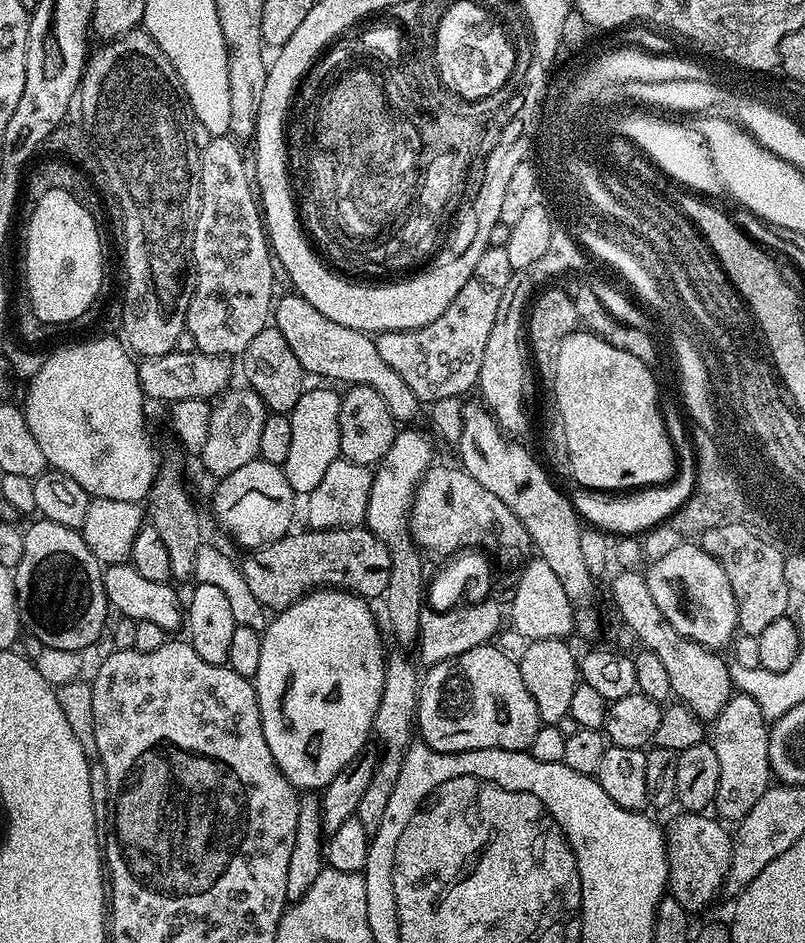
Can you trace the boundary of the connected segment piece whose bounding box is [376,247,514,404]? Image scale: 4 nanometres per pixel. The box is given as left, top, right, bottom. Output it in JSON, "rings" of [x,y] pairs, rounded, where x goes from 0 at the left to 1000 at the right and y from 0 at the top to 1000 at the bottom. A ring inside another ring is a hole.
{"rings":[[[607,262],[599,274],[594,274],[579,303],[569,308],[569,316],[564,316],[539,341],[514,351],[482,351],[468,355],[471,375],[492,384],[499,401],[523,427],[535,428],[560,420],[576,422],[585,411],[588,415],[595,408],[599,375],[604,375],[604,363],[614,347],[619,323],[637,287],[629,265]]]}

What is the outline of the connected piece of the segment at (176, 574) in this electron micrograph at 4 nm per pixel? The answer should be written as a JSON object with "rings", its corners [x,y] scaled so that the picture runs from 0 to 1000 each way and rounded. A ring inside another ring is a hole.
{"rings":[[[222,478],[214,479],[209,485],[198,489],[194,497],[194,509],[181,527],[181,547],[186,558],[196,562],[201,575],[211,591],[214,615],[235,614],[241,604],[241,592],[246,592],[246,583],[251,576],[248,569],[248,543],[229,514],[229,488]]]}

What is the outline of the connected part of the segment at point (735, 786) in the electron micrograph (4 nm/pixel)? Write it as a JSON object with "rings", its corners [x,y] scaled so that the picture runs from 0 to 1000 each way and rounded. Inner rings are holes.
{"rings":[[[914,734],[882,768],[882,788],[892,800],[892,838],[887,861],[896,871],[918,872],[937,859],[937,850],[952,842],[961,824],[957,812],[955,769],[942,744],[925,734]],[[884,772],[884,774],[883,774]],[[884,778],[884,782],[883,782]]]}

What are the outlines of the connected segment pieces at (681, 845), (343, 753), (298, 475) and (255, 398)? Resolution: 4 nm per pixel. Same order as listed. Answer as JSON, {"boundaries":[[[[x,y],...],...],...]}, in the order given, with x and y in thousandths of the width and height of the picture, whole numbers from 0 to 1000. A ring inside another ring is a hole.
{"boundaries":[[[[850,861],[827,878],[830,896],[830,942],[855,968],[870,967],[893,947],[907,923],[911,883],[893,869],[868,861]],[[899,877],[899,878],[898,878]]],[[[399,624],[391,628],[384,628],[370,638],[360,644],[344,648],[334,656],[332,666],[328,667],[323,680],[325,681],[325,699],[320,701],[320,715],[316,719],[318,739],[325,757],[325,778],[330,778],[330,788],[335,790],[335,800],[340,800],[340,808],[355,821],[363,835],[369,838],[401,838],[407,830],[435,808],[446,797],[453,796],[452,789],[460,785],[463,775],[462,767],[470,757],[470,744],[475,740],[475,727],[477,726],[477,706],[480,703],[480,690],[472,680],[472,666],[462,654],[458,637],[450,632],[441,632],[439,628],[430,628],[421,624]]],[[[402,409],[407,411],[388,411],[384,410],[375,418],[375,422],[370,422],[370,431],[365,431],[365,435],[360,439],[363,451],[360,452],[360,481],[355,486],[355,490],[350,493],[355,511],[360,511],[364,523],[384,524],[404,506],[405,498],[410,492],[422,484],[422,426],[424,417],[416,416],[416,410]]],[[[297,410],[280,415],[263,428],[261,460],[256,460],[256,473],[251,473],[246,481],[246,488],[253,491],[255,498],[265,501],[268,507],[286,504],[291,498],[297,498],[299,494],[306,494],[312,488],[319,487],[323,481],[320,469],[325,464],[325,448],[330,434],[325,422],[313,411]]]]}

